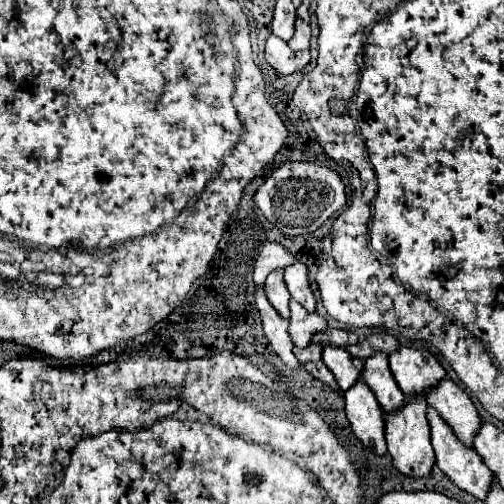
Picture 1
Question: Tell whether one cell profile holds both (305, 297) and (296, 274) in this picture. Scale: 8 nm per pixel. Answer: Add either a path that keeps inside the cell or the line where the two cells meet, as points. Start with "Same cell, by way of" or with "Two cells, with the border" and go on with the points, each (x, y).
Same cell, by way of (294, 287)

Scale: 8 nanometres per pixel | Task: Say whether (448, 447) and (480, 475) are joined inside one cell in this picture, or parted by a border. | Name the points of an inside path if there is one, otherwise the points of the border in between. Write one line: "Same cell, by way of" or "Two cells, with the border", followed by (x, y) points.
Same cell, by way of (476, 462)

